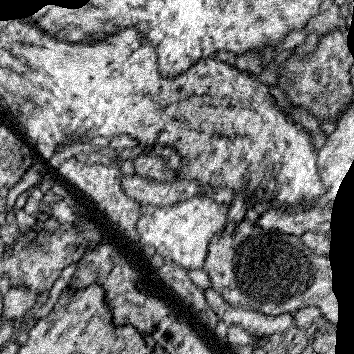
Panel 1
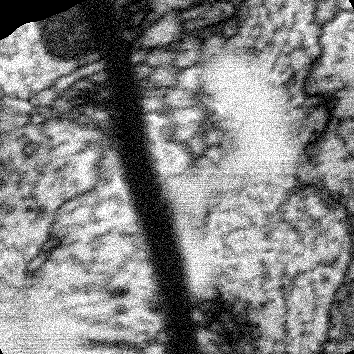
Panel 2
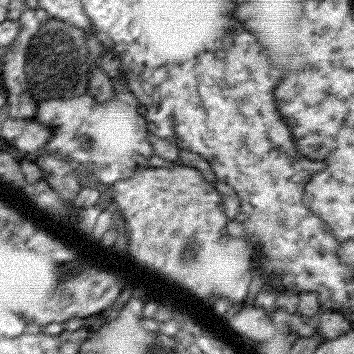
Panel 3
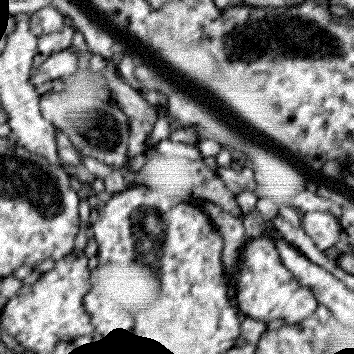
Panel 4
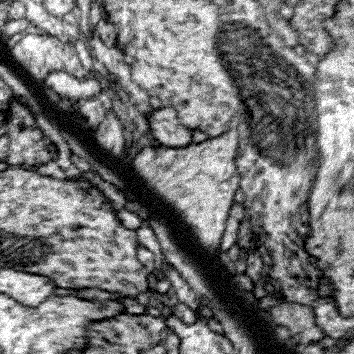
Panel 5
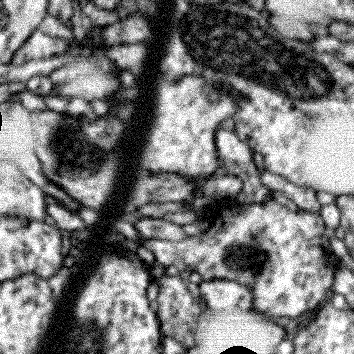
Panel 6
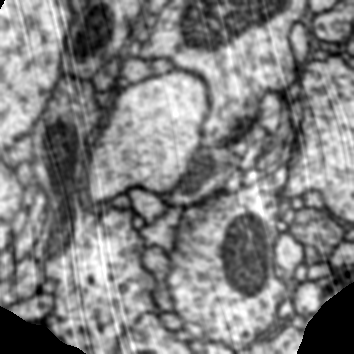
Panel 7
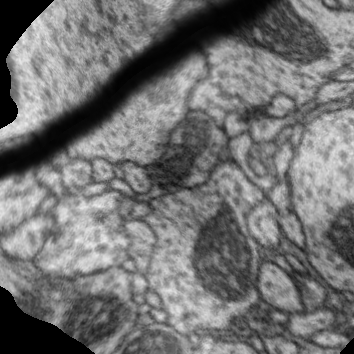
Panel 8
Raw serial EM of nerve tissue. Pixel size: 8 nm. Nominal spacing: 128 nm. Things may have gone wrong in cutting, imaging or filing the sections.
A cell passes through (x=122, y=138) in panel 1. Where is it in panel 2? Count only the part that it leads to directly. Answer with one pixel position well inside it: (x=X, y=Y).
(x=210, y=157)

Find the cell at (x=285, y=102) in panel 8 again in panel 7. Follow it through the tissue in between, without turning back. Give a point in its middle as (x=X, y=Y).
(x=269, y=112)

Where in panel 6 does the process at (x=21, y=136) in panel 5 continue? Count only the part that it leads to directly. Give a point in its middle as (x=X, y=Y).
(x=171, y=347)

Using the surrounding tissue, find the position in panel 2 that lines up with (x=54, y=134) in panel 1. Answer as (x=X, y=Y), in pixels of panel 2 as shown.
(x=207, y=96)

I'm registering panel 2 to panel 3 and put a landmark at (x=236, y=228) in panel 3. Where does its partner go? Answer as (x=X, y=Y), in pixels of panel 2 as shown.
(x=203, y=125)

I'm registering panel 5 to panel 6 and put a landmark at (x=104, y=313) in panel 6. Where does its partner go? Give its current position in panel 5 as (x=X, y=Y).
(x=31, y=211)

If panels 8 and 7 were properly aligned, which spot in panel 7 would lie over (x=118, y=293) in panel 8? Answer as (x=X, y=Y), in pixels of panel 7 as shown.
(x=152, y=337)

